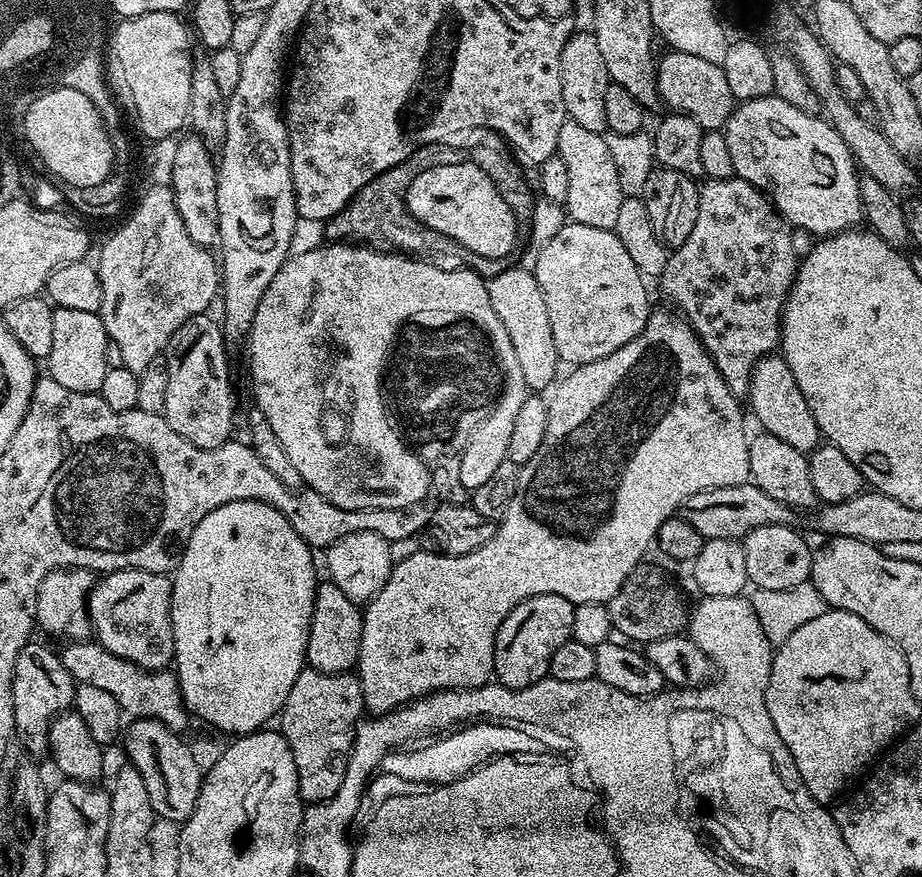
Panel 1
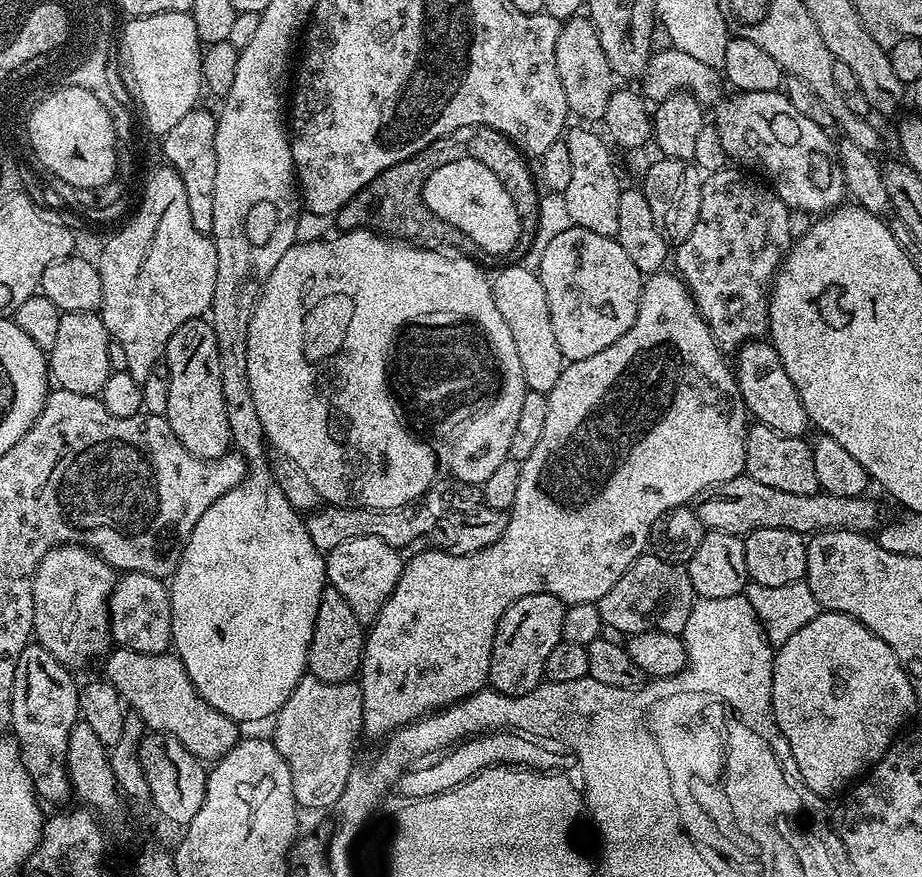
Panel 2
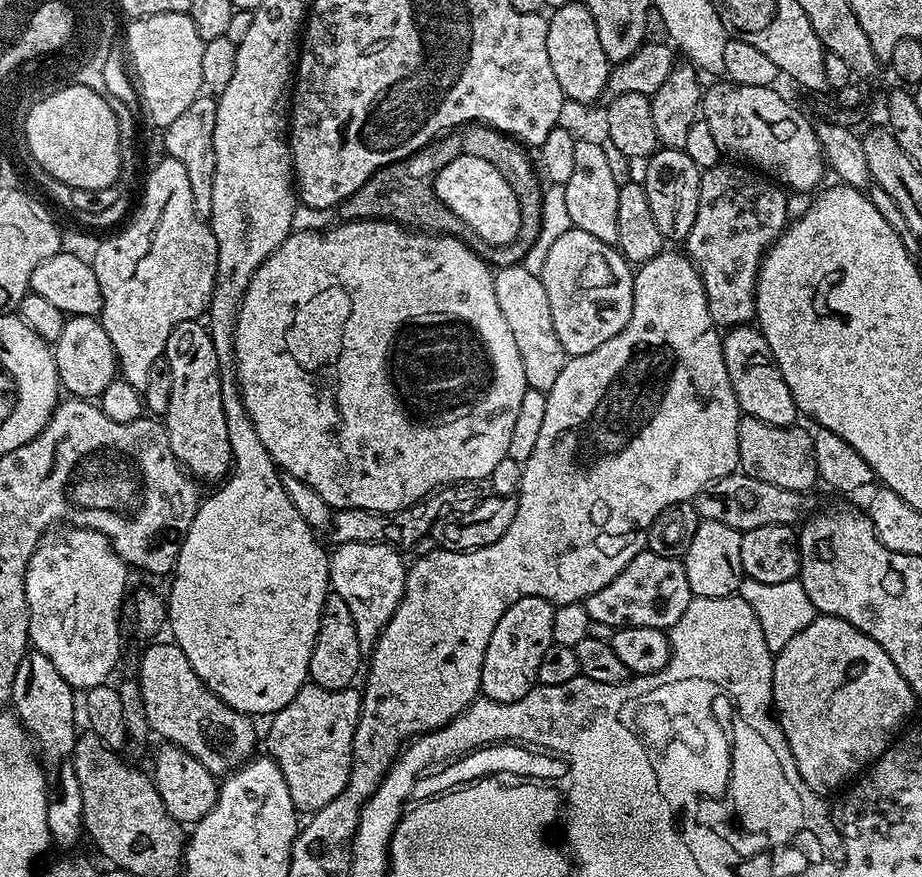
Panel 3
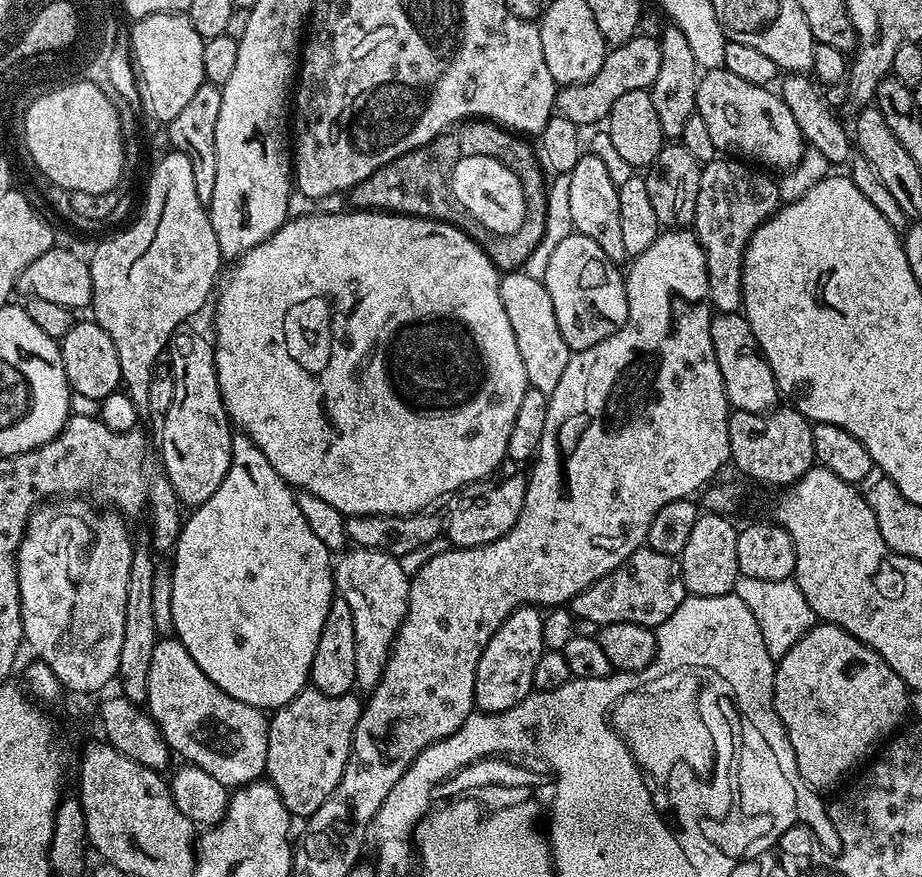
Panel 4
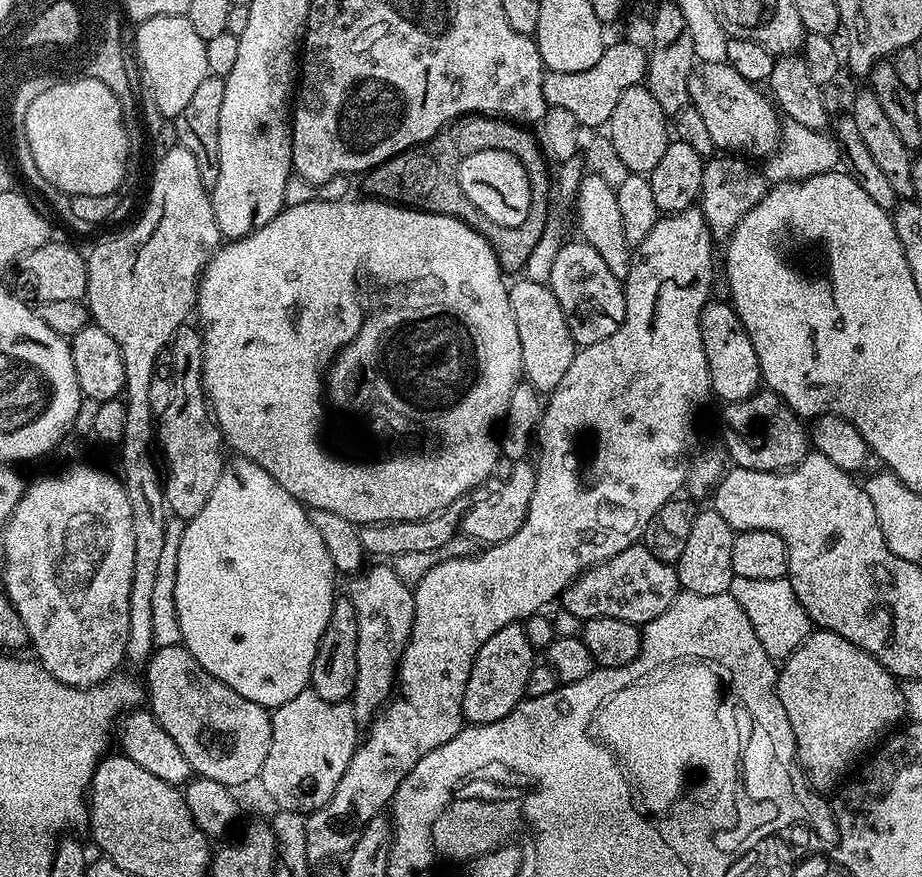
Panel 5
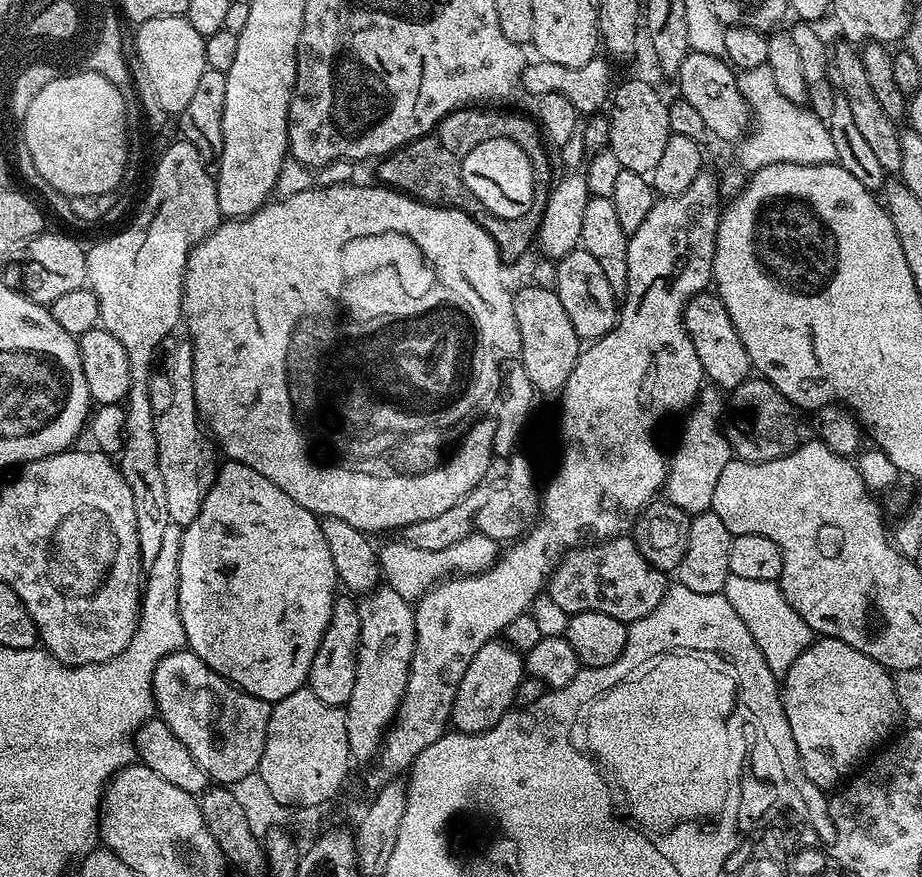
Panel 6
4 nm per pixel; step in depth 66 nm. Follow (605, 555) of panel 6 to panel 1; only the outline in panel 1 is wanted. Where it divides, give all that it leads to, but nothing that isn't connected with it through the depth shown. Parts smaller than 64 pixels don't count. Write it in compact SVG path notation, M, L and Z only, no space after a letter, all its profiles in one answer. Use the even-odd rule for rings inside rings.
M641 563L640 567L635 568L626 582L622 582L618 594L614 594L614 598L607 603L613 629L617 633L621 632L625 641L640 646L681 635L690 620L690 608L684 605L684 596L679 586L662 569L648 563Z

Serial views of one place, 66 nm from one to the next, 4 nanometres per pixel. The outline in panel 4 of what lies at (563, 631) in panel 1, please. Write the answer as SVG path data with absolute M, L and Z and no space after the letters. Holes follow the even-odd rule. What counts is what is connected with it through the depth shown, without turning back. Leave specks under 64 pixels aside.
M521 606L498 626L498 630L486 642L482 650L482 658L478 658L478 670L474 678L474 698L476 708L481 713L505 712L510 706L518 706L522 698L533 692L534 666L538 666L538 658L546 651L542 638L541 609L536 606Z

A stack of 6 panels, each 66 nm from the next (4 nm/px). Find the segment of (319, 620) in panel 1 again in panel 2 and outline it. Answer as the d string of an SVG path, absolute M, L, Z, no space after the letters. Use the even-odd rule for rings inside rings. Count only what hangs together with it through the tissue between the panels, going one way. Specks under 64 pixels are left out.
M325 587L318 602L318 618L314 622L314 634L308 647L307 671L322 678L322 682L346 682L360 671L360 659L364 656L365 625L350 610L350 602L338 594L338 590Z

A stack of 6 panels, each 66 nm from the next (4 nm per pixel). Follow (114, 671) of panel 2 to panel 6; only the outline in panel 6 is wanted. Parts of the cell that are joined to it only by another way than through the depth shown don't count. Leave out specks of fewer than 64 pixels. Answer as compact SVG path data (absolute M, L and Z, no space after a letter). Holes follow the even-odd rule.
M191 650L171 652L169 656L162 658L162 662L158 662L158 666L154 670L154 678L152 679L152 696L156 700L156 712L159 719L164 720L166 726L170 726L170 730L174 730L174 734L178 734L178 738L182 738L182 746L186 746L186 750L190 750L194 762L198 762L198 766L202 766L202 770L206 770L209 781L215 782L220 786L233 786L240 779L255 773L259 769L262 750L266 746L266 730L268 729L270 714L272 713L272 704L269 701L242 691L227 676L220 676L213 668L206 666L206 662L202 662L202 658L195 656Z

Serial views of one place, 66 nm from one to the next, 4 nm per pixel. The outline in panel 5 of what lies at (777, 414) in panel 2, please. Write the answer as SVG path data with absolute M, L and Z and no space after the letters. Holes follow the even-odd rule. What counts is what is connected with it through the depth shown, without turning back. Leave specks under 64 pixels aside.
M713 299L709 304L705 306L700 315L700 329L702 330L702 344L706 346L706 360L710 366L710 378L712 379L712 391L718 397L721 396L721 401L731 402L733 400L745 400L750 398L761 387L762 377L760 374L760 367L758 366L758 354L754 350L754 342L750 342L750 334L746 334L746 326L742 326L742 322L738 318L736 309L732 307L731 303L725 302L724 304L720 300Z

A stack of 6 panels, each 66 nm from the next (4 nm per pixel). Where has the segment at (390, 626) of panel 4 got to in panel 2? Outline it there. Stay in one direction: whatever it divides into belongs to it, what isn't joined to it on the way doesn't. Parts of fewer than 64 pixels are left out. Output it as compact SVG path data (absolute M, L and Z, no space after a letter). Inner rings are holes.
M350 538L350 542L342 542L326 554L324 571L327 583L338 590L346 602L350 602L350 610L354 610L361 622L371 622L390 598L394 586L398 586L398 578L404 572L405 565L400 556L401 553L386 546L382 538Z

